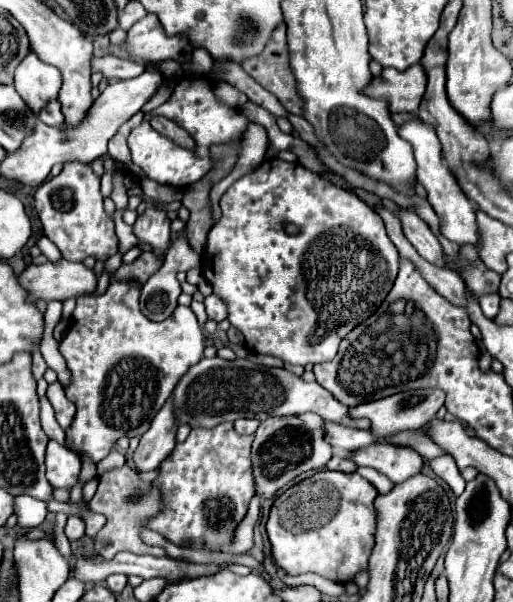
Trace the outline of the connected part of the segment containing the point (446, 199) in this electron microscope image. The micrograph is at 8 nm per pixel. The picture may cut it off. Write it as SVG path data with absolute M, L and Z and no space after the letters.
M408 121L400 127L398 133L414 149L414 159L418 165L416 177L418 177L418 183L424 185L424 189L428 191L428 201L440 219L440 233L452 243L480 247L480 231L478 231L478 223L476 223L474 203L462 193L460 185L456 183L456 179L450 175L448 167L444 165L442 147L440 147L440 141L436 137L436 131L422 121Z

